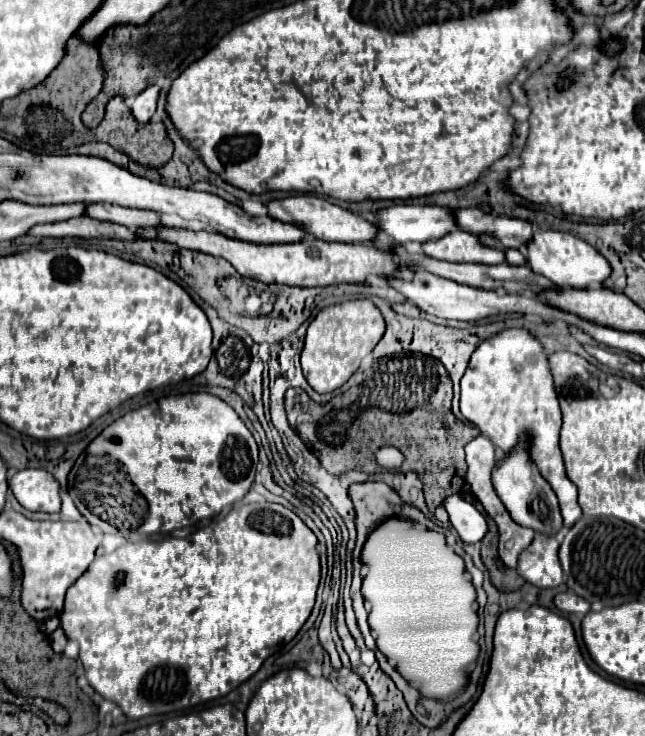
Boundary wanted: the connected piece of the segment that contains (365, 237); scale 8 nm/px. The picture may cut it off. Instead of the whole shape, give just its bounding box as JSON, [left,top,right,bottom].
[268,195,378,243]

